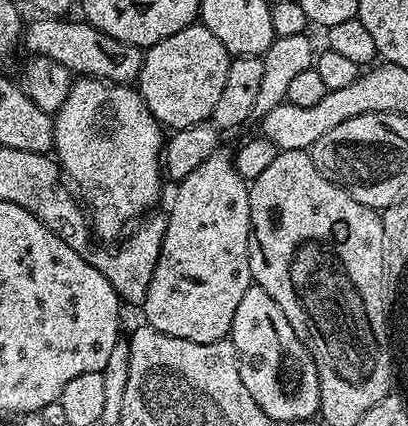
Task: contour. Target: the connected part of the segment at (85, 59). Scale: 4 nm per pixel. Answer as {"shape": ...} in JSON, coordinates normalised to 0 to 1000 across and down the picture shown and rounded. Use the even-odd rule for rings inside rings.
{"shape":[[[91,40],[81,56],[64,61],[56,73],[56,110],[83,131],[103,129],[145,153],[154,153],[167,167],[176,167],[189,181],[225,181],[233,185],[257,185],[265,195],[301,195],[309,200],[333,197],[346,155],[355,141],[348,113],[321,106],[311,96],[282,96],[282,87],[262,87],[243,68],[233,68],[218,54],[191,49],[191,54],[167,54],[172,47],[159,40]]]}

